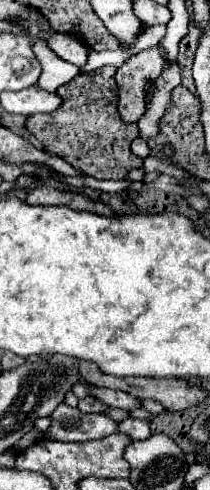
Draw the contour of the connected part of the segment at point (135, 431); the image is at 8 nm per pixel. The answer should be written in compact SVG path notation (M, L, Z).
M133 418L121 420L121 422L119 422L119 432L131 436L133 440L145 440L145 438L151 434L149 424L147 424L145 420L133 420Z

